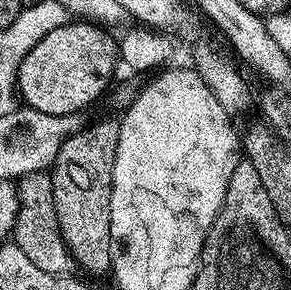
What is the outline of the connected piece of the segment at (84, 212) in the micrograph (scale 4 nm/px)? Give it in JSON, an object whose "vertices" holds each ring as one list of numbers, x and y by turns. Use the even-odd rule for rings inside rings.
{"vertices":[[105,122,82,128,63,144,51,167,53,203,70,259,85,270,101,274,111,267,111,192,119,136]]}

